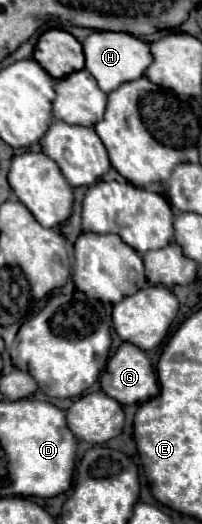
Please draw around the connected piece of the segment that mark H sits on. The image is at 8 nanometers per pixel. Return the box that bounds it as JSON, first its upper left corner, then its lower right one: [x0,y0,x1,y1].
[83,31,153,93]

